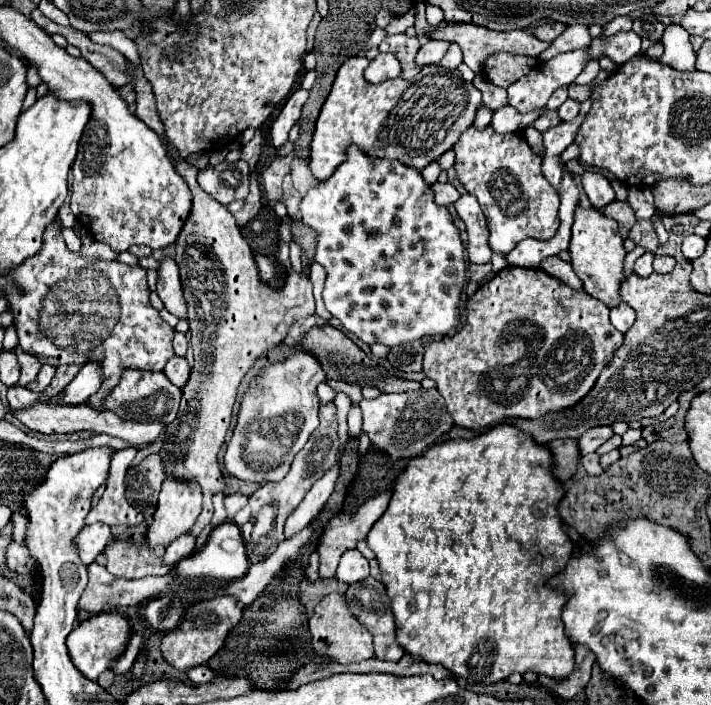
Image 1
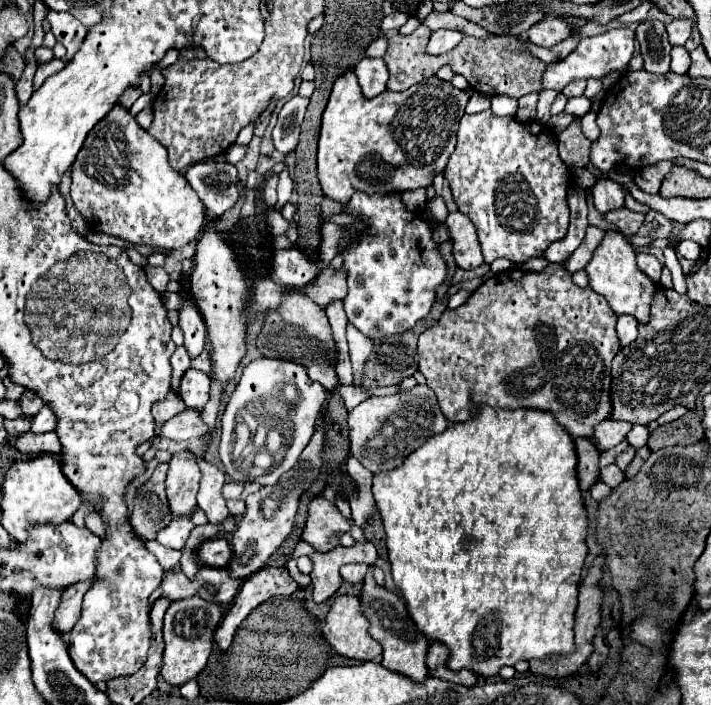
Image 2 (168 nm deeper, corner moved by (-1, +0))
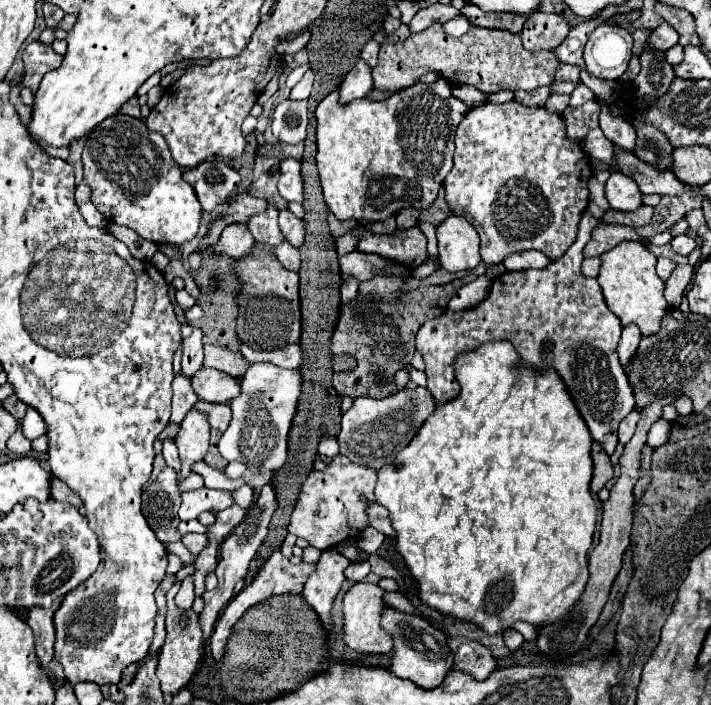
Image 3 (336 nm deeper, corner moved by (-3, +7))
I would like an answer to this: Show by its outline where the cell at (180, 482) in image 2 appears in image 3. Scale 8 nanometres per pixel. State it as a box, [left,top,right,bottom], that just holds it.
[176,408,210,476]

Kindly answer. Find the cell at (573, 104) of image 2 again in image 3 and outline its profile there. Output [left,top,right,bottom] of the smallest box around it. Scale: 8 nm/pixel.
[570,84,594,106]

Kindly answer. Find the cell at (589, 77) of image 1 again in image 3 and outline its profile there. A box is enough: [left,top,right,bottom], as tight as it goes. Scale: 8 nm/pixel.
[600,106,636,150]

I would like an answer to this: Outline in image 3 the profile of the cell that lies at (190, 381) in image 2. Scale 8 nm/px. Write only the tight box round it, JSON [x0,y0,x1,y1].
[192,368,240,402]

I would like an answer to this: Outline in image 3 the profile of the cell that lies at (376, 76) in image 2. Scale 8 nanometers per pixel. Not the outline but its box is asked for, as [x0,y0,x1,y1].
[338,60,372,104]

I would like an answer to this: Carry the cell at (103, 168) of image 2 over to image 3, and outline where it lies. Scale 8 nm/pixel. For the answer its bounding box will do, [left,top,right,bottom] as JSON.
[82,112,202,246]

